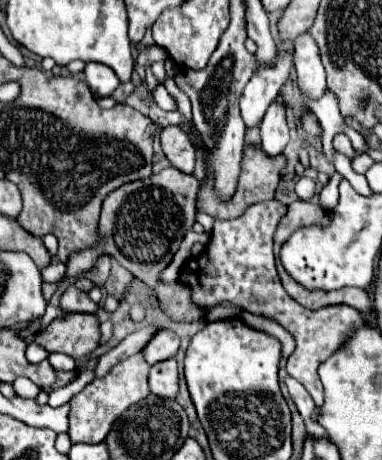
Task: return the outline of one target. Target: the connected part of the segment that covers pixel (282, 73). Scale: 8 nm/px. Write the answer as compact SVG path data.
M287 52L287 58L281 58L271 70L259 70L247 82L241 94L241 116L247 128L255 128L261 124L267 106L279 94L279 90L287 84L291 68L293 68L293 52Z

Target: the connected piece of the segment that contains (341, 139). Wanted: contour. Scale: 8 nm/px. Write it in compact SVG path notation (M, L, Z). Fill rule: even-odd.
M337 134L337 136L333 138L333 146L335 146L335 150L337 150L337 152L341 152L341 154L345 154L345 156L349 156L349 158L359 156L359 154L351 148L349 138L347 138L347 136L343 136L343 134Z

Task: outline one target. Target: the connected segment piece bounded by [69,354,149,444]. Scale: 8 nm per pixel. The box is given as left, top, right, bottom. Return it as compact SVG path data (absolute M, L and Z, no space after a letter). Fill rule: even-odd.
M135 354L131 358L121 360L115 364L107 376L95 378L91 384L87 384L77 396L69 400L71 412L69 412L69 436L71 442L85 442L85 444L99 444L105 440L107 432L111 430L111 424L119 414L123 414L131 404L143 400L149 394L147 386L147 374L149 364L141 354Z

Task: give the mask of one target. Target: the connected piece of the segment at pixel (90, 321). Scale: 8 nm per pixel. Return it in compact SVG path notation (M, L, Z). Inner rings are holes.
M63 314L35 334L35 342L47 352L69 354L75 360L97 350L99 340L101 330L95 314Z

